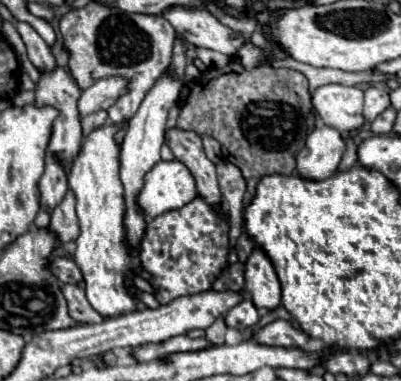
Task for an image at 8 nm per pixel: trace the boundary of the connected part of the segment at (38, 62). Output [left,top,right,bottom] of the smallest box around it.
[16,21,56,71]

